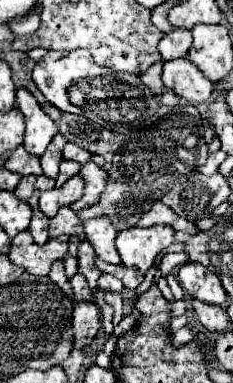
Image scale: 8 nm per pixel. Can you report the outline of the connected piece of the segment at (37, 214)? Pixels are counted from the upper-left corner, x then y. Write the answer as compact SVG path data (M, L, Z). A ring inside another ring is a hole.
M32 193L32 197L28 199L28 205L32 207L34 215L32 215L32 223L30 223L30 233L32 237L38 241L38 243L44 243L48 239L48 223L50 223L50 217L46 217L40 207L38 207L38 193Z

